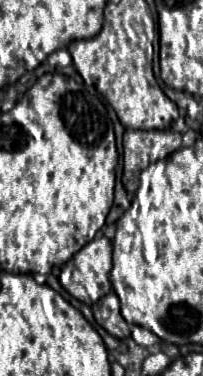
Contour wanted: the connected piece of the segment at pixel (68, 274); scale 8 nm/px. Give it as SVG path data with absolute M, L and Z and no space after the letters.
M99 238L91 240L85 244L73 259L64 267L59 275L61 286L69 292L73 298L83 302L83 304L93 304L105 294L113 290L109 282L109 272L111 272L111 240L109 238Z

